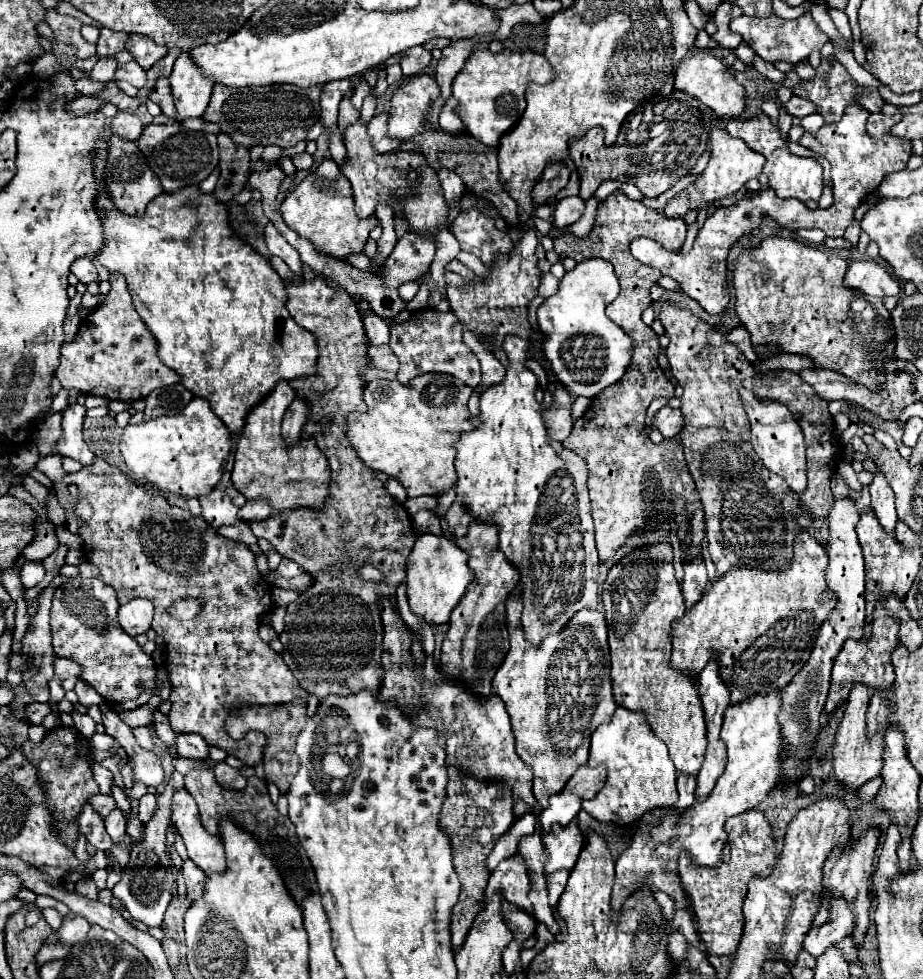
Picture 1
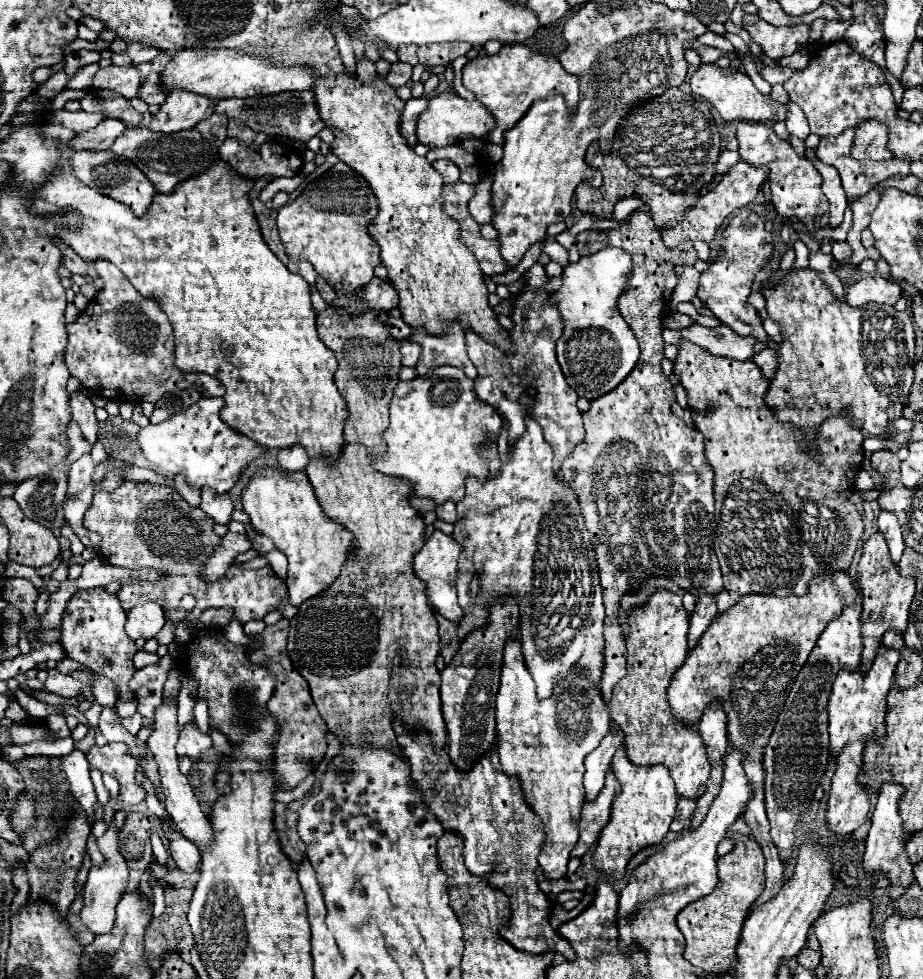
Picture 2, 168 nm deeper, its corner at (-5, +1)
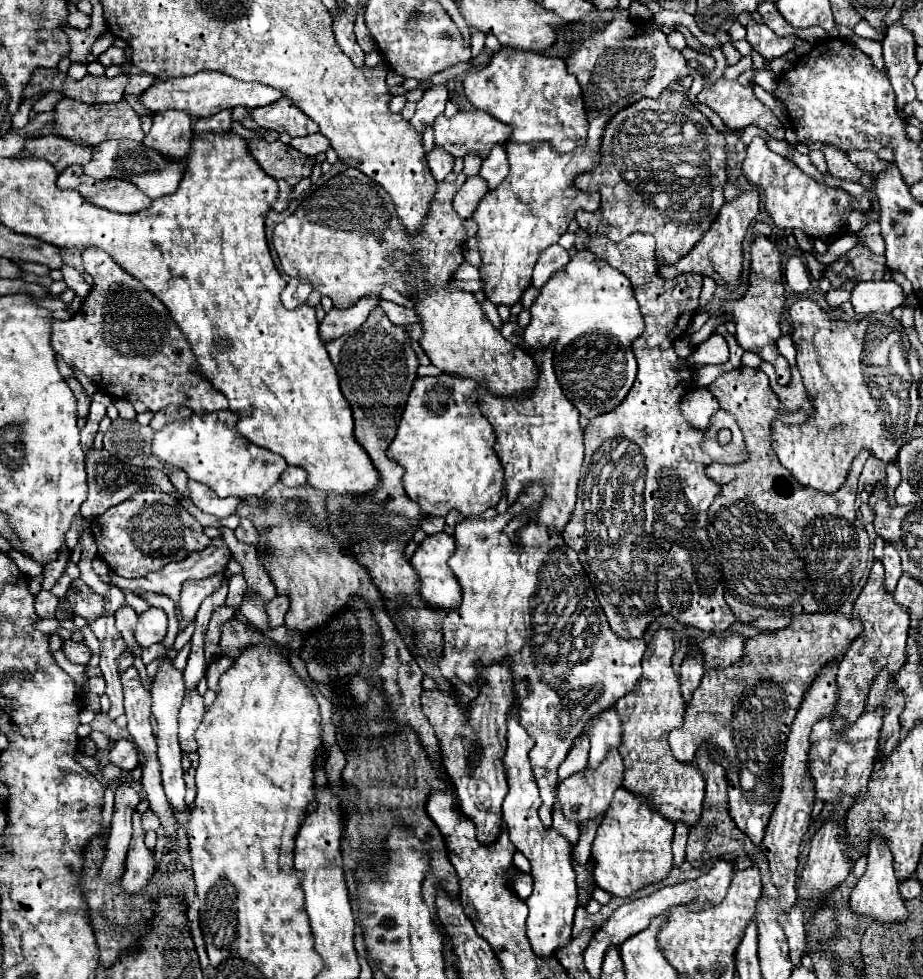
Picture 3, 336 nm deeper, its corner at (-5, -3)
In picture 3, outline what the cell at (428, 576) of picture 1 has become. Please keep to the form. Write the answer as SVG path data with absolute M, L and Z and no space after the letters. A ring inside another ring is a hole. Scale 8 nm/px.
M439 532L439 534L433 534L433 536L427 536L421 546L417 548L417 552L411 556L411 564L415 568L415 572L419 574L421 578L421 598L433 606L433 608L441 608L441 610L453 610L461 604L461 588L447 564L447 560L455 554L455 538L447 536L445 532Z

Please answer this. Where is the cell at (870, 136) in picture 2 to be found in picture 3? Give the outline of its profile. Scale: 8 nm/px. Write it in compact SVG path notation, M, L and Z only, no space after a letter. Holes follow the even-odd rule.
M853 150L853 152L849 152L847 154L849 156L849 160L857 166L857 168L861 168L863 172L869 172L869 174L879 174L881 170L885 170L889 164L885 162L885 160L881 160L875 152L871 152L871 150Z

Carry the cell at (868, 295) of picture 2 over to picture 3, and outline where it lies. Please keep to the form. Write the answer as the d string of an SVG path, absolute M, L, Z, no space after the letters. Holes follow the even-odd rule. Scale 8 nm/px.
M893 280L859 282L851 292L851 304L857 314L891 312L905 302L903 288Z

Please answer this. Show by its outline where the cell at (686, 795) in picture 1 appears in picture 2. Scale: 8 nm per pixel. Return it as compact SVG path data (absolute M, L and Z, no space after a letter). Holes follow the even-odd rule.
M679 798L677 812L675 812L675 818L673 818L673 824L671 824L671 832L683 832L689 826L693 810L695 810L693 798Z

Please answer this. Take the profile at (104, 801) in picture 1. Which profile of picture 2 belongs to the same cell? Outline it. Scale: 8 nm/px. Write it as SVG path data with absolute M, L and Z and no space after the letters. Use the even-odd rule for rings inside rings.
M131 812L123 824L123 832L119 836L119 850L123 858L129 864L129 886L127 892L133 892L139 888L145 866L149 864L153 852L151 852L151 822L143 812Z

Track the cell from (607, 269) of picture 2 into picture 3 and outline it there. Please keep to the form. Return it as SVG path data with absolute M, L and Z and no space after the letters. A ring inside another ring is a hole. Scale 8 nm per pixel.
M579 250L565 268L557 270L547 284L543 284L531 306L531 322L525 328L521 346L527 348L531 336L533 344L543 342L547 346L555 342L555 374L563 392L577 406L581 416L595 418L601 412L613 410L627 396L637 374L637 360L631 350L631 340L639 336L639 332L643 332L643 318L629 278L623 272L617 272L609 262L597 258L593 252Z

